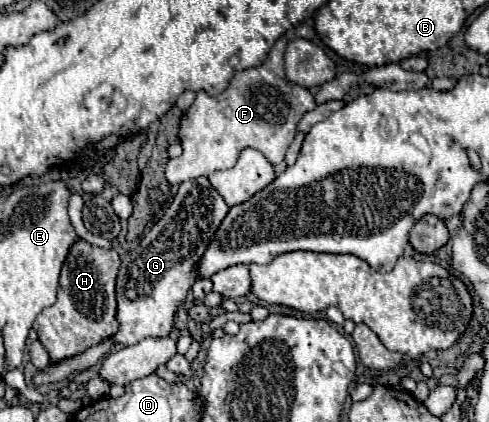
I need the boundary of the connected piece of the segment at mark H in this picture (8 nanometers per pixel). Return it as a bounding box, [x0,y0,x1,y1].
[33,239,119,361]

